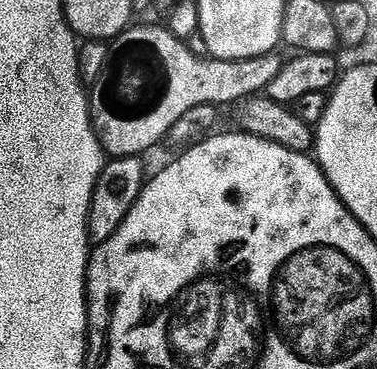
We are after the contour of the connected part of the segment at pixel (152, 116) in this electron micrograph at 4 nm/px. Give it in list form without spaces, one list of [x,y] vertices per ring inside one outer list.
[[[137,25],[129,26],[127,31],[117,35],[115,39],[111,40],[108,49],[108,60],[102,69],[100,76],[91,84],[90,87],[90,106],[92,109],[92,126],[96,128],[96,136],[100,138],[100,146],[104,148],[105,152],[112,157],[140,157],[148,151],[151,147],[156,147],[160,142],[167,140],[172,134],[172,127],[180,117],[190,113],[192,109],[199,106],[210,106],[212,104],[222,105],[222,103],[229,103],[235,105],[243,100],[259,96],[261,93],[267,92],[270,81],[274,81],[274,77],[278,77],[280,70],[284,68],[285,60],[279,59],[279,54],[273,53],[271,55],[259,55],[253,59],[214,59],[211,57],[199,57],[191,52],[184,41],[173,37],[172,32],[168,30],[167,26],[160,25],[160,27],[136,27]]]

